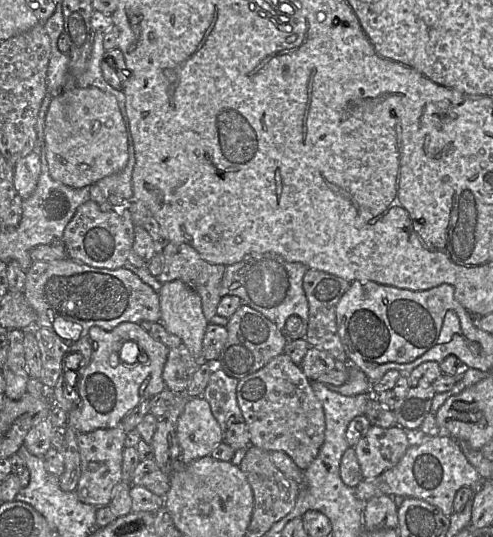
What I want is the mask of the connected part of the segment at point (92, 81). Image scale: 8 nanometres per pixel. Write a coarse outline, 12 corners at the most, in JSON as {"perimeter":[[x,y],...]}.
{"perimeter":[[95,32],[92,51],[77,87],[97,87],[114,96],[123,117],[128,149],[135,149],[122,90],[104,79],[103,34]]}

